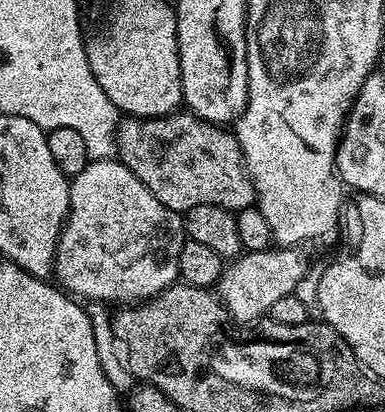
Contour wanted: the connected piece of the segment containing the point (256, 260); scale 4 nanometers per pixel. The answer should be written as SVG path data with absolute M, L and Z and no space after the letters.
M268 249L240 254L224 270L217 284L217 294L228 316L239 323L251 323L268 314L281 297L292 294L303 279L307 263L295 249Z

